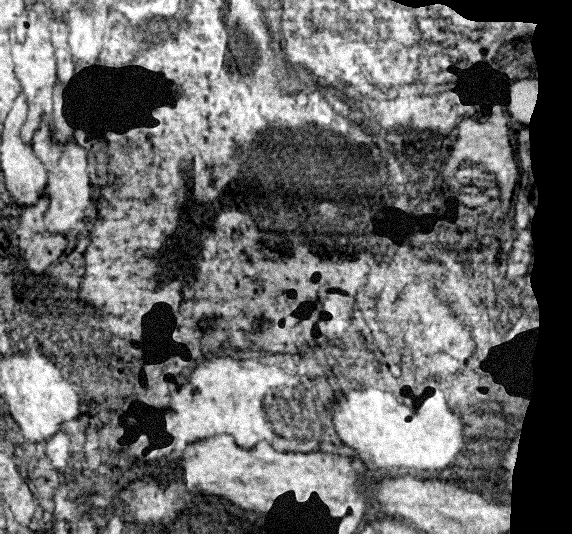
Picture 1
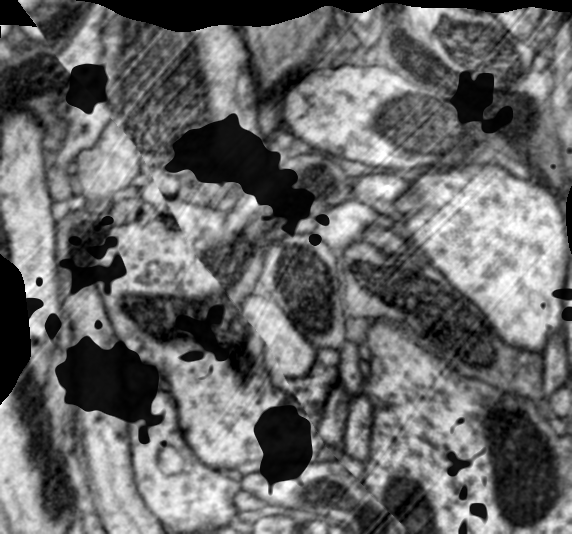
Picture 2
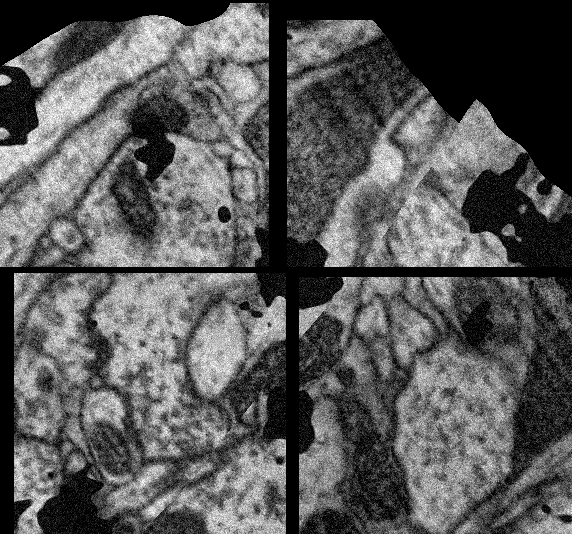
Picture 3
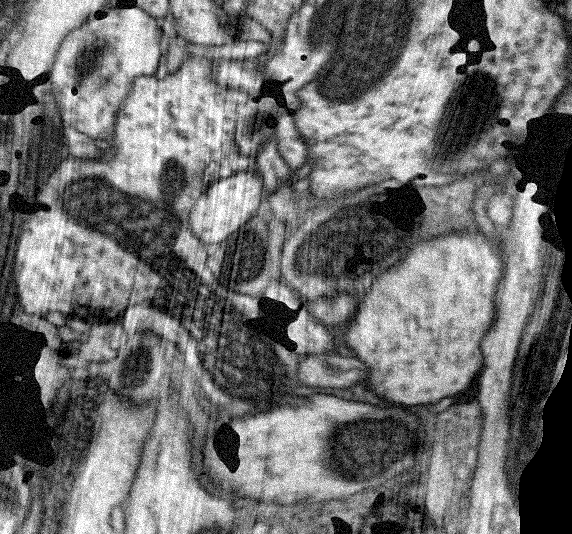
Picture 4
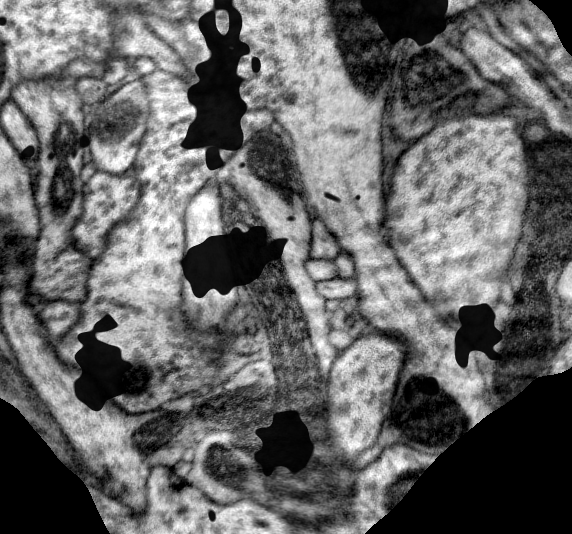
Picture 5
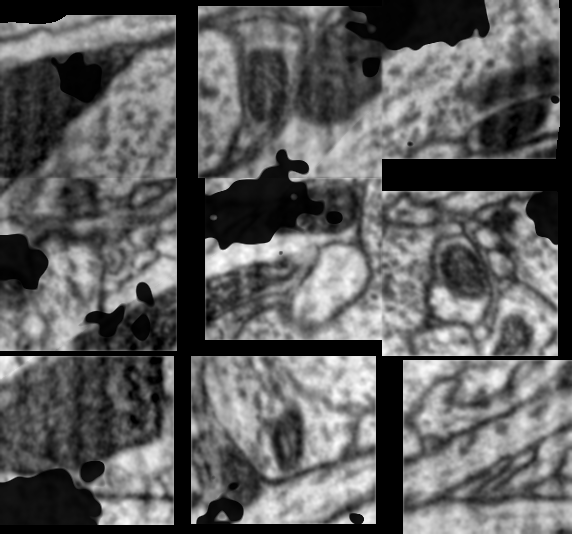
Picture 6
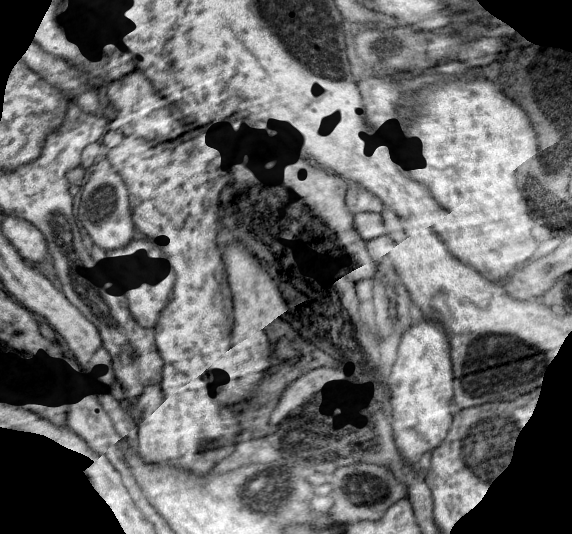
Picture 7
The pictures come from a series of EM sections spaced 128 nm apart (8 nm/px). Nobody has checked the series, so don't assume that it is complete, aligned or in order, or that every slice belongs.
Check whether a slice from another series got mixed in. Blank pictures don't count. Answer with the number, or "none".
1

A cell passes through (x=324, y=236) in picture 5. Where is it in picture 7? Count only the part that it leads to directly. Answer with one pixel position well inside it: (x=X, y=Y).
(x=360, y=199)

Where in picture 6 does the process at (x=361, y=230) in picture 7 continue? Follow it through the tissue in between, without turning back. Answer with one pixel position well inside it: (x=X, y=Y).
(x=170, y=244)

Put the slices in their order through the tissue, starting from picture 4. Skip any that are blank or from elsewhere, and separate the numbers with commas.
4, 2, 3, 6, 5, 7

